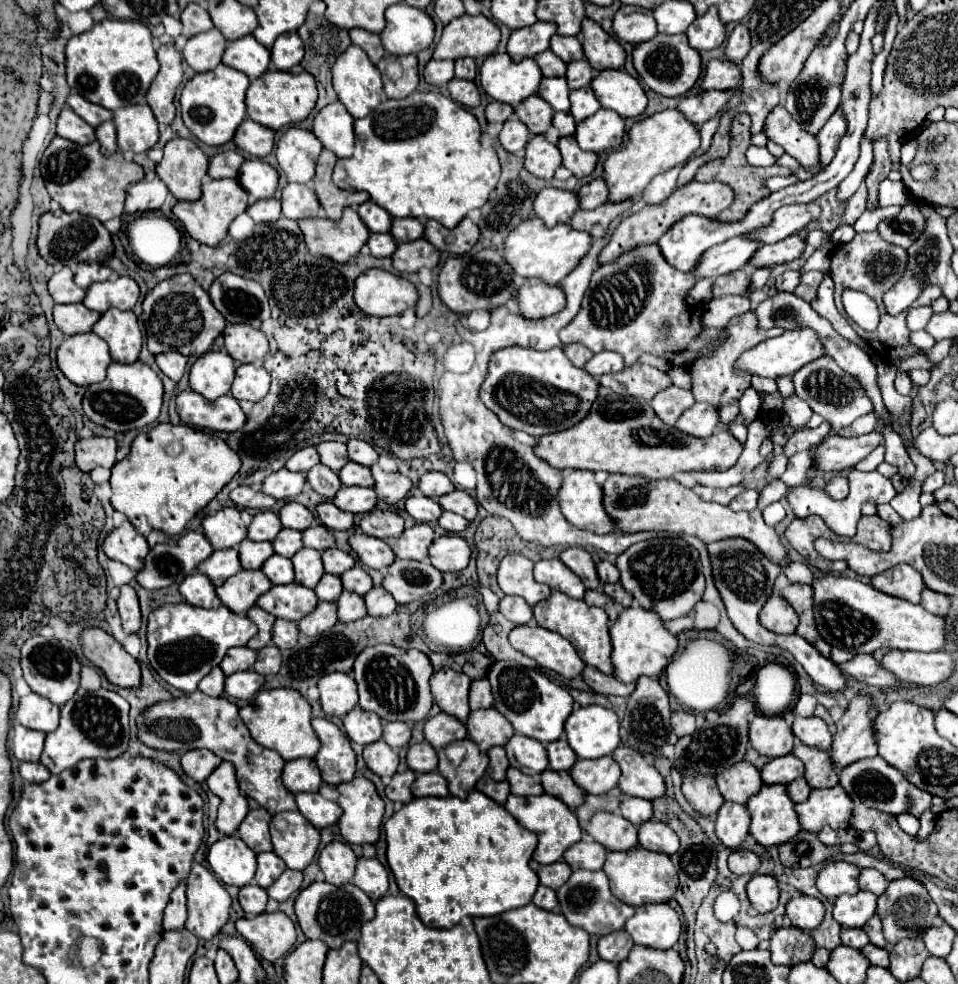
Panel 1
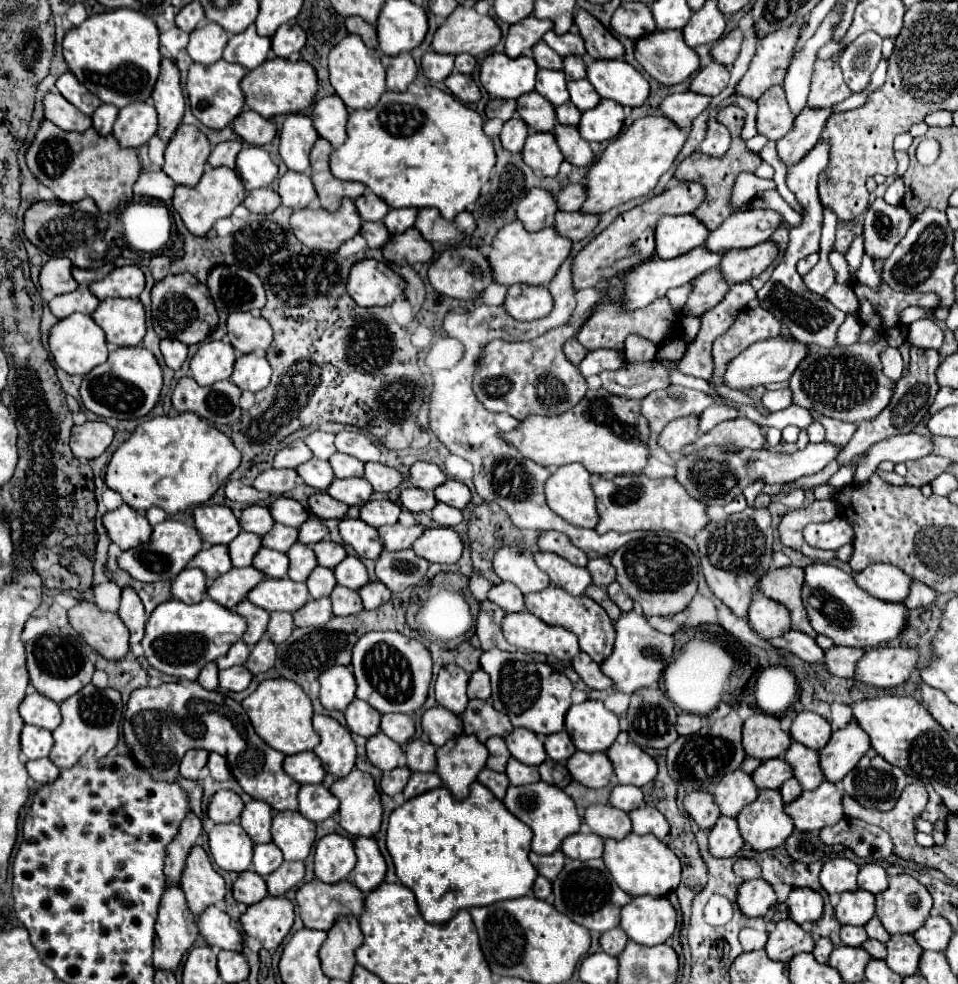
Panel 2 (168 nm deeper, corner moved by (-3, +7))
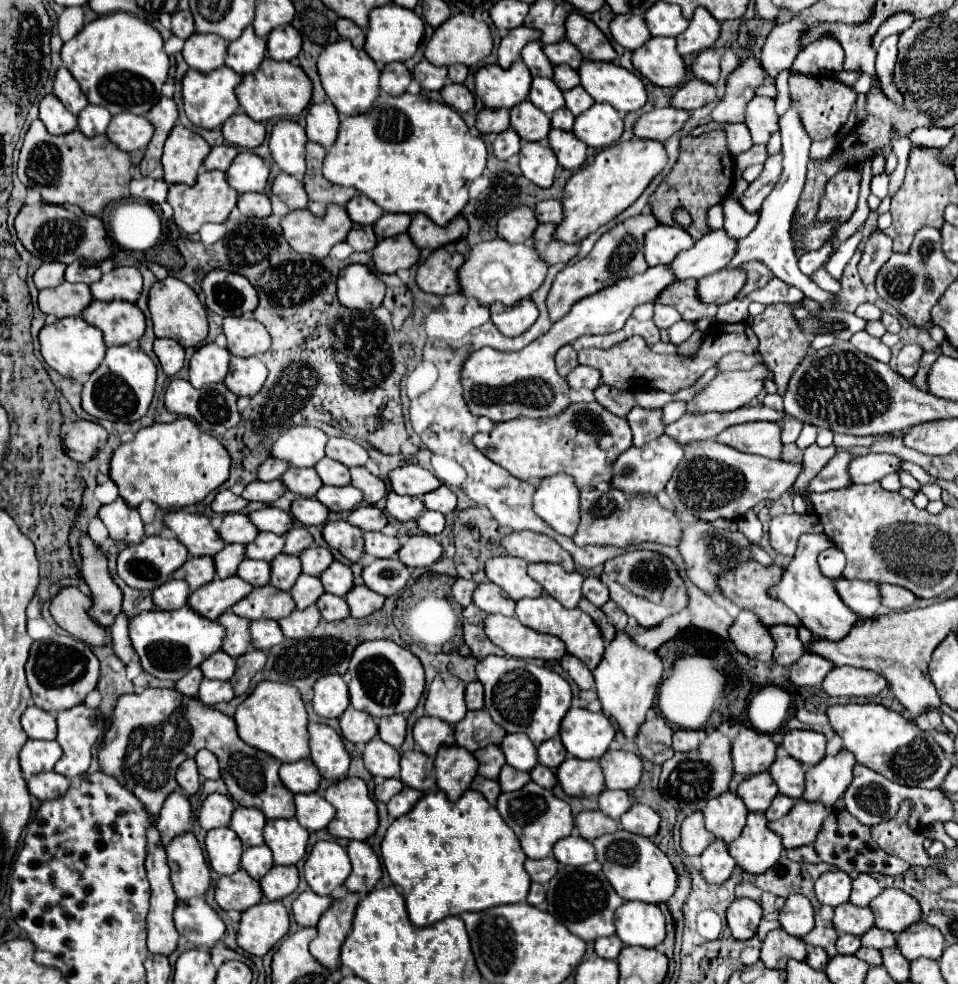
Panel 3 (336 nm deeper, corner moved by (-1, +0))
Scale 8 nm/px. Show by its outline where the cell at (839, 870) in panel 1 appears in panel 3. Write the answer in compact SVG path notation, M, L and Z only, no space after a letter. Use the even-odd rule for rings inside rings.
M829 870L815 882L815 894L821 904L829 904L833 908L845 904L851 894L851 876L843 870Z

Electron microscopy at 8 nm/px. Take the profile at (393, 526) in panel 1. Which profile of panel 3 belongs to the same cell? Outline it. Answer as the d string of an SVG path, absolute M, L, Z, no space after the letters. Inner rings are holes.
M359 506L351 512L349 524L357 526L363 532L383 530L387 526L387 514L377 506Z

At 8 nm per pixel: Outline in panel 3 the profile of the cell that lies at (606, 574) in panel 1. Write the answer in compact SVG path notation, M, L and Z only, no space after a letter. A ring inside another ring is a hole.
M587 576L583 582L583 596L593 602L597 608L601 608L609 600L609 590L597 576Z

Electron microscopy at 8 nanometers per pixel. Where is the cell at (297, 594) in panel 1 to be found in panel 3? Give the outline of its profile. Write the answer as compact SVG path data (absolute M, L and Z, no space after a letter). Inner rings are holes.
M267 584L261 588L253 588L253 592L243 600L239 600L231 610L237 616L249 618L249 620L259 620L259 618L281 620L295 610L295 600L291 592L283 592Z

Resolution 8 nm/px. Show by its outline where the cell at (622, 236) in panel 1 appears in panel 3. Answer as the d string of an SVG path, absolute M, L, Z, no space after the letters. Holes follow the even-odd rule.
M645 212L645 214L639 214L639 216L631 216L625 222L617 224L615 228L611 228L609 232L605 232L595 242L593 250L583 260L579 260L575 264L567 264L565 270L561 270L555 276L553 288L551 288L549 296L547 296L547 308L551 312L551 320L557 322L559 318L563 318L571 310L571 306L575 302L579 302L581 298L591 296L591 294L603 290L605 286L615 284L617 280L623 280L623 278L635 276L639 272L645 272L649 266L647 266L645 256L643 256L643 236L645 236L647 230L655 228L657 224L659 222L657 222L657 218L651 212Z

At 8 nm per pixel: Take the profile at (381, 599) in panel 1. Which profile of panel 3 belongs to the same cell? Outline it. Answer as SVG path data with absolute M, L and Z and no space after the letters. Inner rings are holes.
M353 586L347 596L345 596L349 608L351 608L351 616L353 618L365 618L369 614L373 614L375 610L379 610L385 602L385 596L369 590L367 586Z

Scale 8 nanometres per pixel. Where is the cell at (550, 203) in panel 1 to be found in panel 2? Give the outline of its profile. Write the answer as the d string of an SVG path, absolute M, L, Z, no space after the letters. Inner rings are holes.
M531 189L523 201L517 205L517 219L525 225L525 229L539 231L551 227L553 217L557 213L555 197L543 189Z

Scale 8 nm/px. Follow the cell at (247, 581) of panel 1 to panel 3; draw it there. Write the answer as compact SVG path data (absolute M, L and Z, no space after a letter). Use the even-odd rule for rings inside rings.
M239 576L231 578L215 578L207 586L195 590L189 596L189 606L195 612L201 612L201 616L209 620L217 620L225 610L229 610L233 604L237 604L241 598L245 598L253 590L251 584L247 584Z

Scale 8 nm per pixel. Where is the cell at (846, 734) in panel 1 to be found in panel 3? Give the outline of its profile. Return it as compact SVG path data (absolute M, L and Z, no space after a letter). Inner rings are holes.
M839 750L835 756L827 754L819 764L809 766L805 774L805 800L819 800L825 806L833 806L851 784L853 768L857 760L849 750Z

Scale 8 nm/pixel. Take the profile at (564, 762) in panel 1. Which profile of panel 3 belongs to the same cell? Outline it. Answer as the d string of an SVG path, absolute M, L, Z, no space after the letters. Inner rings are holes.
M559 738L545 740L537 752L539 752L539 762L549 768L557 768L567 758L567 750Z

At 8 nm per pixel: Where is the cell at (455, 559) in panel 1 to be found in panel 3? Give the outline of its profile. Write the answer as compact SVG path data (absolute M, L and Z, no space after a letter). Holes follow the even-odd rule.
M417 534L405 540L401 546L401 552L397 552L401 562L409 568L421 568L421 566L433 566L443 556L443 546L429 534Z

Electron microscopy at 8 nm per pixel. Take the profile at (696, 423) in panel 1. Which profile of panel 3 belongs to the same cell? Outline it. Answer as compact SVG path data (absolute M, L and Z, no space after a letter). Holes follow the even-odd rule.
M659 436L657 440L637 448L631 446L627 452L623 452L617 462L613 464L613 486L621 488L623 492L629 494L657 494L665 488L669 476L673 474L675 466L679 464L679 460L683 458L683 446L671 438L671 436Z

